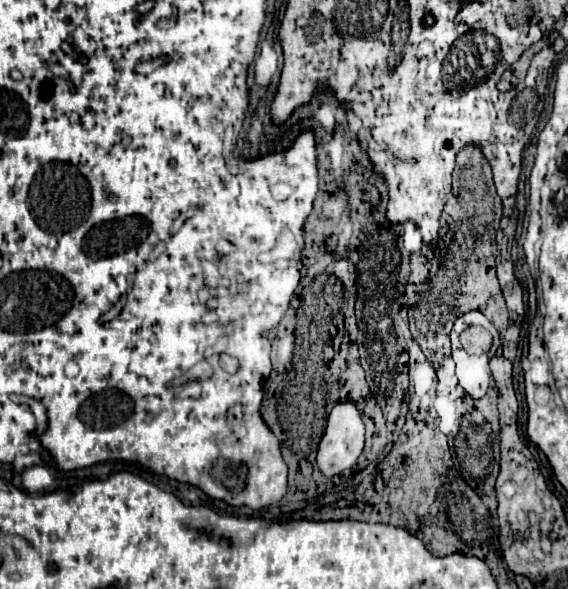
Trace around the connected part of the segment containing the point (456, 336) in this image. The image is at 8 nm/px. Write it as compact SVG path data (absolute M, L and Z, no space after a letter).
M474 310L456 320L450 338L452 338L452 358L456 362L456 376L458 376L460 386L472 398L482 398L490 388L490 376L492 376L490 360L496 354L496 350L500 348L498 330L482 312Z

